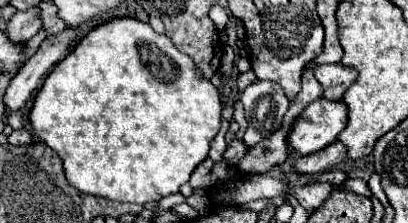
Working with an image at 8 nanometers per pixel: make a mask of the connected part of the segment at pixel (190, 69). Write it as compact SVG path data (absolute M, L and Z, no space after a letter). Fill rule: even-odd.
M113 18L109 22L103 22L89 30L77 44L75 48L61 60L57 66L51 70L51 74L45 78L41 90L35 94L33 106L29 110L29 124L35 132L35 136L45 142L49 148L53 148L59 158L63 160L63 170L71 186L75 186L81 192L87 194L97 194L103 198L113 198L117 202L133 202L145 206L151 200L161 200L163 196L179 192L179 186L189 182L191 172L199 162L203 162L209 154L209 144L217 136L221 128L221 94L209 80L201 76L197 66L189 56L179 52L173 42L165 34L157 34L149 24L135 20L135 18Z

